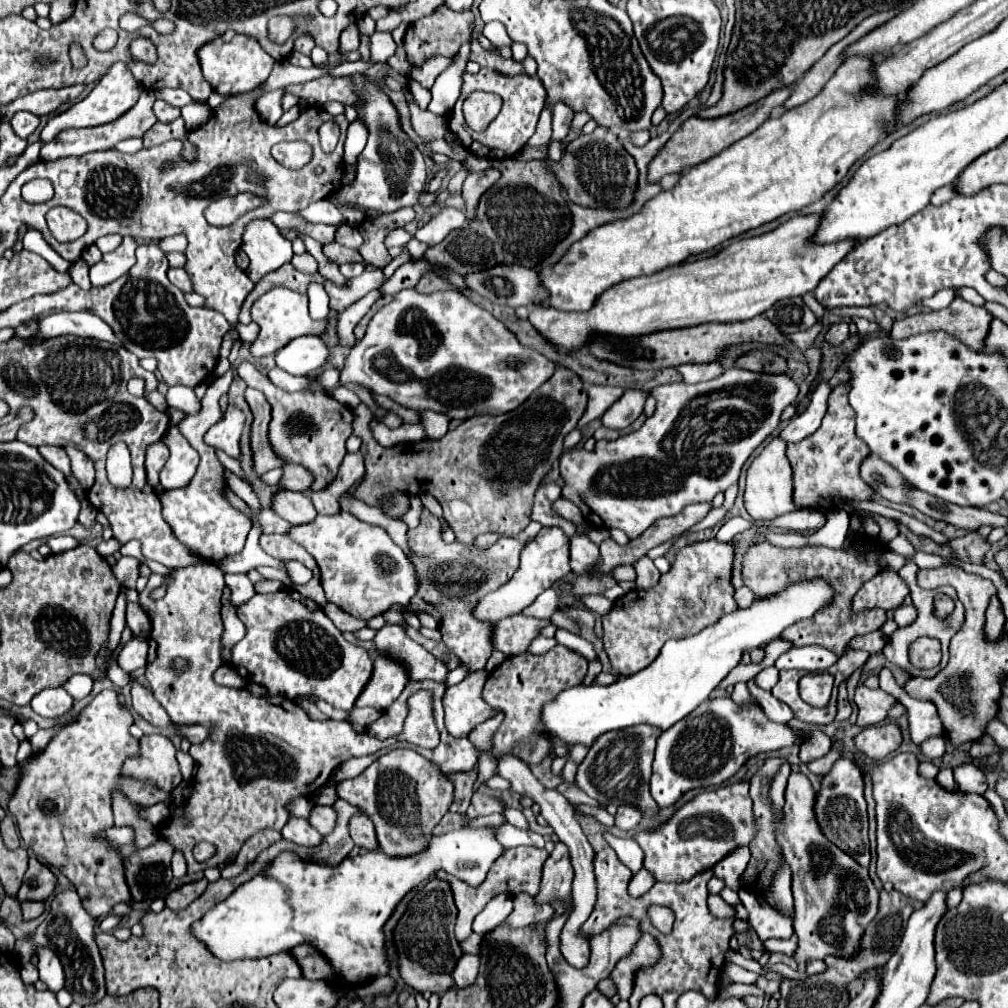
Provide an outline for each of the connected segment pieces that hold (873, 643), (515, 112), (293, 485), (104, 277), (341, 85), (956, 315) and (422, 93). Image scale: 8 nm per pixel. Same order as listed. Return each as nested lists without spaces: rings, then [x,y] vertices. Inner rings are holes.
[[[875,630],[871,634],[851,638],[851,642],[845,646],[843,652],[847,652],[847,650],[865,650],[869,654],[877,654],[877,652],[883,650],[883,646],[885,646],[885,634],[881,630]]]
[[[481,68],[477,74],[465,74],[463,76],[463,90],[461,90],[461,96],[459,96],[453,112],[451,112],[449,128],[451,128],[451,132],[455,132],[459,136],[461,144],[467,146],[475,156],[485,156],[489,160],[511,158],[533,136],[539,114],[541,114],[541,108],[545,104],[545,98],[547,98],[547,94],[545,94],[543,84],[539,82],[539,78],[533,78],[533,76],[507,76],[507,74],[501,74],[497,70]],[[475,90],[493,92],[493,94],[503,96],[503,108],[501,108],[499,116],[489,124],[489,128],[485,132],[471,132],[465,126],[465,118],[463,118],[463,110],[461,110],[463,100],[467,98],[467,94],[471,94]]]
[[[287,464],[283,468],[283,476],[279,480],[279,486],[281,488],[291,488],[291,490],[309,490],[311,486],[311,478],[309,478],[309,472],[297,464]]]
[[[127,236],[117,250],[103,254],[101,262],[91,266],[89,270],[91,284],[97,288],[107,286],[109,282],[115,282],[117,278],[127,274],[129,268],[135,264],[135,248],[137,248],[135,240]]]
[[[361,74],[345,76],[345,78],[317,78],[305,84],[289,84],[285,86],[287,94],[295,94],[305,98],[309,104],[325,104],[337,100],[341,104],[353,104],[357,96],[365,100],[361,114],[369,128],[369,140],[365,150],[357,160],[357,176],[355,182],[343,190],[337,190],[337,208],[343,214],[343,222],[347,226],[361,226],[367,220],[367,210],[379,214],[391,214],[405,206],[415,206],[421,192],[427,184],[427,170],[425,170],[425,156],[415,144],[407,138],[407,134],[399,128],[397,112],[389,98],[379,90],[379,84],[365,82]]]
[[[957,296],[947,308],[937,310],[937,312],[927,312],[927,314],[915,314],[915,316],[905,316],[901,320],[893,322],[893,330],[891,336],[893,338],[909,338],[913,334],[921,334],[921,332],[935,332],[935,330],[943,330],[947,334],[955,334],[955,338],[959,338],[959,342],[967,342],[967,346],[971,346],[971,350],[979,350],[983,348],[983,340],[989,332],[989,324],[991,324],[993,316],[981,308],[981,306],[973,306],[971,302],[963,300],[961,296]]]
[[[409,74],[405,78],[407,78],[407,88],[409,88],[411,96],[413,96],[413,102],[419,104],[421,110],[425,110],[427,104],[429,104],[429,100],[431,100],[431,92],[427,88],[423,88],[419,82],[415,82]]]

